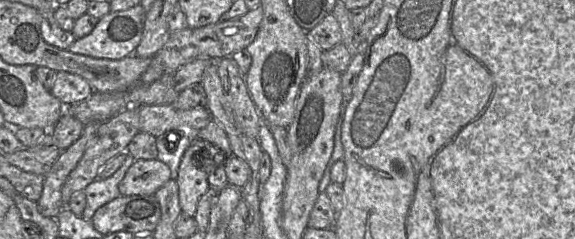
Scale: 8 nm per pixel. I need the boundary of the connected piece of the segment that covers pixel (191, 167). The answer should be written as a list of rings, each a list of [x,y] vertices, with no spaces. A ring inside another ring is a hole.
[[[201,138],[194,139],[184,152],[176,182],[179,188],[179,203],[182,212],[193,216],[196,213],[200,198],[210,188],[208,174],[197,167],[202,159],[203,146],[210,142]]]

